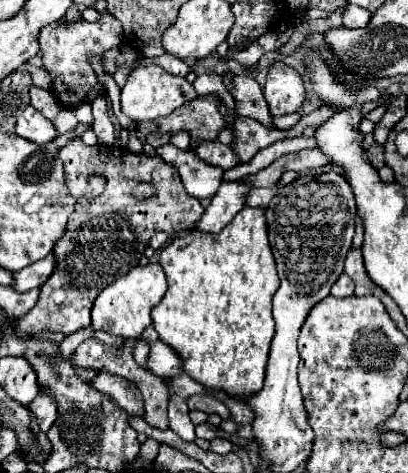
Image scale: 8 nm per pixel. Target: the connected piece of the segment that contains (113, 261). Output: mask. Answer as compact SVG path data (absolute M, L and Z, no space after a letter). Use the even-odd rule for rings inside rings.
M74 139L60 149L60 157L64 161L66 185L76 197L76 209L68 219L64 235L54 245L58 263L56 271L40 287L42 293L36 307L28 315L18 319L18 335L38 335L42 331L62 331L68 335L82 327L88 327L90 309L96 295L108 283L116 281L138 265L150 237L156 231L166 231L170 237L174 237L182 231L194 229L196 221L204 213L200 201L186 195L176 169L164 163L158 155L136 155L126 151L124 147L112 145L88 147L82 143L82 139ZM92 173L104 173L108 185L98 199L88 201L80 193L84 193L88 177ZM138 183L156 185L156 197L136 201L132 197L132 189Z

